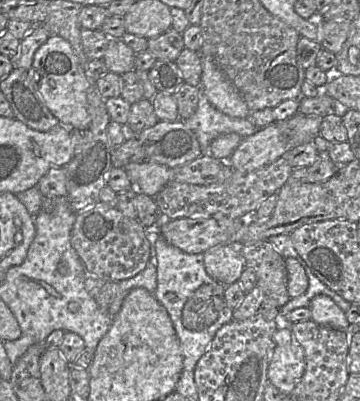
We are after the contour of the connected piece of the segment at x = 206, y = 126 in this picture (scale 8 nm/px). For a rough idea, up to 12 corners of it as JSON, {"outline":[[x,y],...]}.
{"outline":[[199,88],[198,107],[183,121],[202,155],[223,134],[245,138],[260,130],[249,117],[217,110]]}

